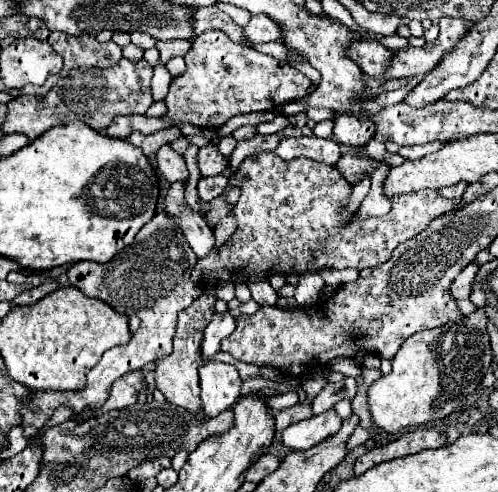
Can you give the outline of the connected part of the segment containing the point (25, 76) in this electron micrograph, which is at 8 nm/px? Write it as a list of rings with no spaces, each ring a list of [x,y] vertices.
[[[19,38],[1,52],[1,78],[7,88],[25,84],[41,86],[49,72],[61,72],[63,58],[49,42],[37,38]]]

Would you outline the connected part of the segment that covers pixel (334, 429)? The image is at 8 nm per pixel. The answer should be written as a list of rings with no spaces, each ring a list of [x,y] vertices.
[[[335,408],[311,416],[307,420],[301,420],[297,424],[291,424],[289,428],[283,430],[283,444],[291,450],[309,450],[327,438],[335,436],[341,428],[341,418],[335,412]]]

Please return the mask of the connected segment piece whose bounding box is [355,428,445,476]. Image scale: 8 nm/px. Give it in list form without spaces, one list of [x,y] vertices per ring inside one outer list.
[[[427,428],[409,430],[409,432],[401,434],[397,440],[393,440],[385,446],[373,448],[367,454],[363,454],[361,458],[357,458],[355,474],[359,476],[379,462],[403,458],[403,456],[409,456],[409,454],[417,454],[421,450],[433,450],[433,448],[439,448],[443,444],[445,444],[445,436],[439,434],[437,430],[427,430]]]

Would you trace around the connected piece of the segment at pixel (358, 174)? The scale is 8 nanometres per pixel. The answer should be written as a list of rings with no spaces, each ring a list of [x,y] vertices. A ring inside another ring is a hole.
[[[347,152],[347,154],[343,154],[343,156],[339,158],[339,162],[335,164],[335,168],[341,172],[341,176],[343,176],[351,186],[355,186],[355,184],[357,184],[359,180],[363,180],[365,176],[371,176],[371,172],[377,170],[381,162],[383,162],[383,160],[373,160],[373,158],[369,158],[367,154],[363,154],[363,152],[359,152],[359,154]]]

